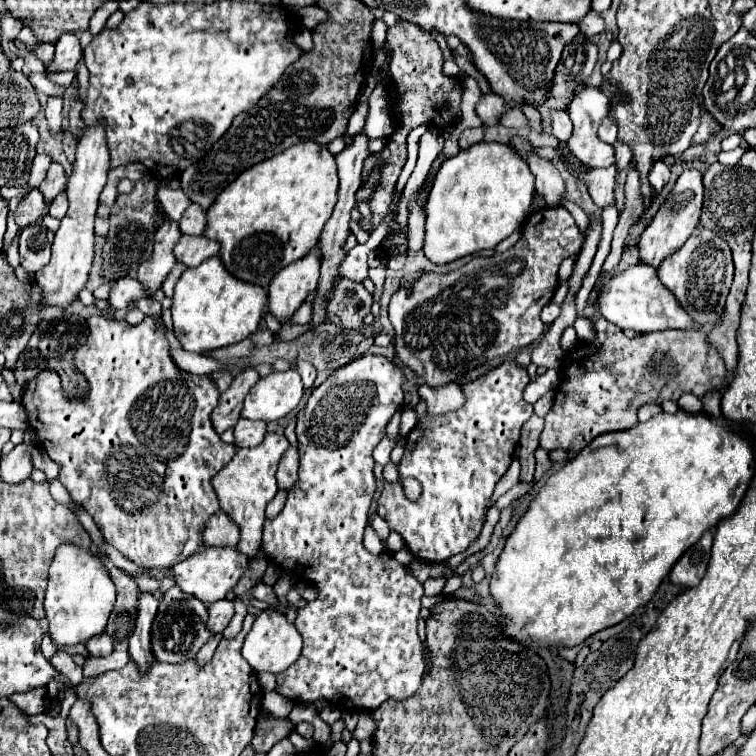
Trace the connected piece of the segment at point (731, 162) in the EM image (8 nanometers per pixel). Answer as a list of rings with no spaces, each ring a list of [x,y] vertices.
[[[741,146],[735,148],[735,150],[731,150],[731,152],[721,152],[721,154],[719,154],[719,162],[725,164],[725,166],[735,166],[735,164],[741,160],[743,152],[747,152],[747,150],[741,148]]]

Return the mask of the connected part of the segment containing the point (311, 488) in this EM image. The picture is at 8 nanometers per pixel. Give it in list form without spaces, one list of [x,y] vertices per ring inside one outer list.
[[[363,354],[359,358],[355,358],[353,362],[337,368],[321,386],[317,386],[313,390],[313,398],[309,396],[307,404],[299,410],[297,414],[297,440],[299,440],[299,456],[301,456],[301,466],[299,466],[299,480],[293,486],[293,490],[289,490],[287,494],[287,502],[283,506],[283,510],[279,512],[277,518],[273,520],[265,520],[263,526],[263,548],[267,552],[267,556],[279,564],[281,568],[285,568],[287,572],[293,572],[309,582],[313,582],[319,590],[317,602],[307,604],[305,608],[297,610],[297,618],[295,618],[295,628],[299,630],[299,634],[303,636],[303,652],[301,658],[289,666],[289,670],[281,672],[277,676],[277,692],[289,700],[295,702],[315,702],[317,698],[327,698],[331,704],[339,706],[339,708],[365,708],[365,710],[375,710],[377,706],[381,706],[387,698],[397,698],[397,700],[405,700],[409,696],[413,696],[417,692],[417,688],[421,686],[423,674],[425,674],[425,662],[423,662],[423,642],[417,634],[417,618],[419,618],[419,608],[421,608],[421,598],[423,598],[423,584],[417,582],[409,570],[405,566],[401,566],[393,554],[383,552],[383,554],[369,554],[363,546],[363,530],[369,524],[369,506],[371,506],[371,498],[375,494],[375,478],[373,478],[373,466],[375,460],[371,456],[371,452],[375,450],[375,446],[381,442],[381,438],[385,436],[385,428],[389,424],[389,420],[393,418],[393,414],[397,410],[403,408],[405,404],[405,390],[403,384],[407,382],[403,370],[393,364],[389,358],[385,356],[377,356],[377,354]]]

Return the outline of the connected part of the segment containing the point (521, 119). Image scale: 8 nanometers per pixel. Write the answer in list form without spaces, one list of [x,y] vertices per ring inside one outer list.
[[[511,108],[509,112],[505,112],[501,116],[501,124],[509,126],[509,128],[529,128],[529,120],[525,118],[525,114],[519,108]]]

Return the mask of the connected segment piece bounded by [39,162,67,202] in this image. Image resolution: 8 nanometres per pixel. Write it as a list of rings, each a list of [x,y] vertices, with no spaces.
[[[53,162],[49,172],[47,172],[47,176],[45,176],[45,180],[41,182],[39,190],[47,196],[47,202],[51,202],[59,192],[65,190],[65,184],[67,184],[67,174],[65,174],[63,166]]]

